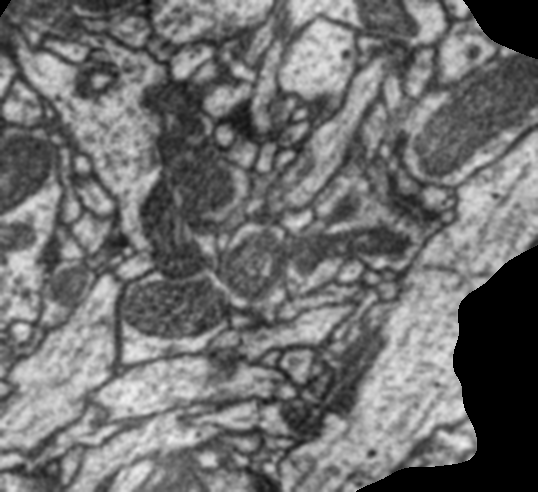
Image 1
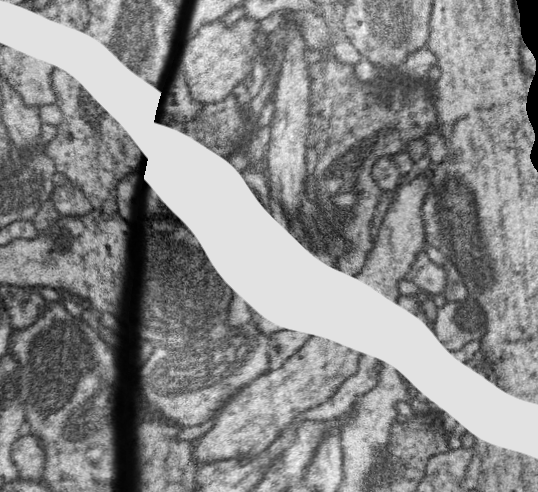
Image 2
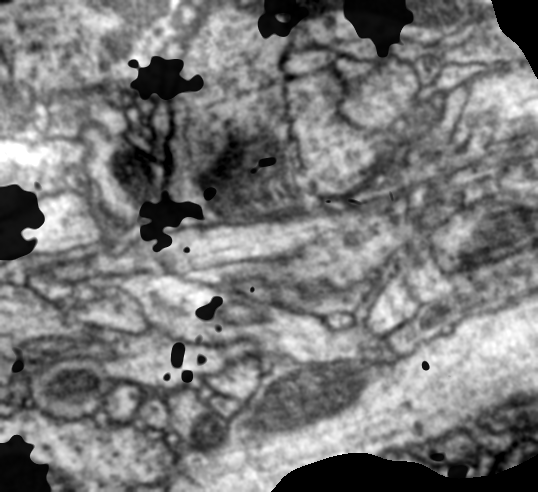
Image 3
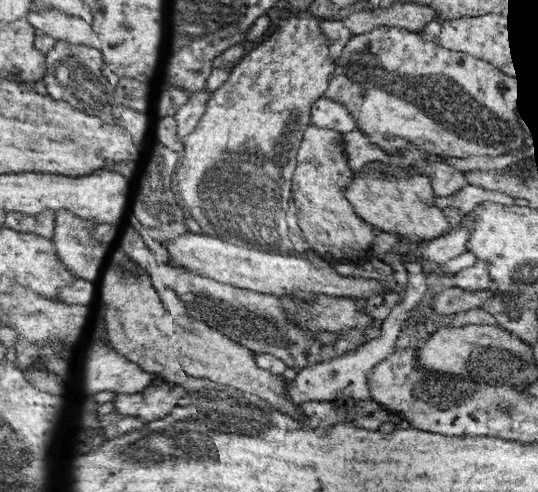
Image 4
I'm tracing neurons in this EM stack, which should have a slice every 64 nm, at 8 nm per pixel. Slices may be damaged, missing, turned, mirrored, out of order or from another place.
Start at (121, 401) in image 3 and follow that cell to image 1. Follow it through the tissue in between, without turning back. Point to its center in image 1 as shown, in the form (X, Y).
(237, 461)

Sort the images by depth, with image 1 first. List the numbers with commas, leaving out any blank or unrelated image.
1, 2, 4, 3

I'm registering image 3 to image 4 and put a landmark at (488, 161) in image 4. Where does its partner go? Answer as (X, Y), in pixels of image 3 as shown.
(455, 39)

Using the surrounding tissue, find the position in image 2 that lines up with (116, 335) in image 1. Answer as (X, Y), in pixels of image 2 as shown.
(171, 410)

